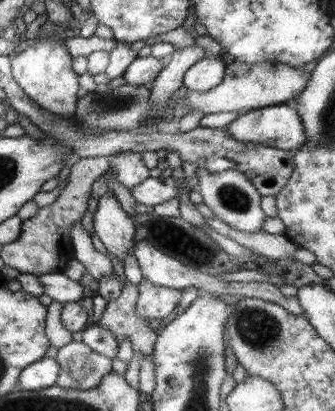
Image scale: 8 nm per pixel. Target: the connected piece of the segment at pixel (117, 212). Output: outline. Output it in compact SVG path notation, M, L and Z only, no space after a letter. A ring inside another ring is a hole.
M110 189L98 199L92 223L93 231L106 251L123 264L126 255L132 254L135 229Z

